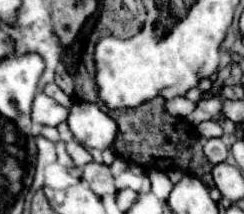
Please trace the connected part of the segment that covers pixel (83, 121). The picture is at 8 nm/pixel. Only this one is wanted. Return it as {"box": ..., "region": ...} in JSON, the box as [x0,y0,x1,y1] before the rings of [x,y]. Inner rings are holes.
{"box":[68,101,118,151],"region":[[[76,101],[70,109],[68,125],[76,141],[80,141],[84,147],[100,151],[112,147],[118,135],[116,121],[108,113],[104,113],[96,103]]]}

